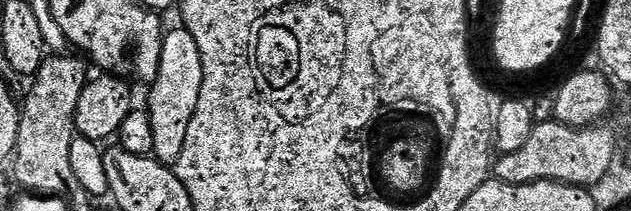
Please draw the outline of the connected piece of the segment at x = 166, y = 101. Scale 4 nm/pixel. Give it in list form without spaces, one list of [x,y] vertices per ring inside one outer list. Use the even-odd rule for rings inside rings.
[[[176,25],[163,36],[161,45],[161,63],[158,65],[157,77],[150,84],[152,92],[148,95],[146,110],[150,117],[150,126],[154,129],[154,149],[152,155],[160,163],[175,165],[182,157],[186,145],[186,129],[194,121],[198,109],[198,97],[202,97],[202,53],[198,51],[198,41],[190,37],[183,25]]]

